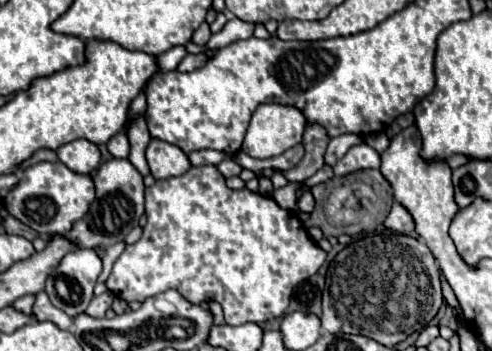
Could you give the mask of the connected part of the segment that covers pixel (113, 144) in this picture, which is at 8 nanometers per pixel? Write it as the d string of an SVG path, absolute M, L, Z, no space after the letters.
M121 130L117 132L109 142L107 142L107 148L109 152L115 156L115 158L127 158L129 156L129 140L127 140L127 134Z

